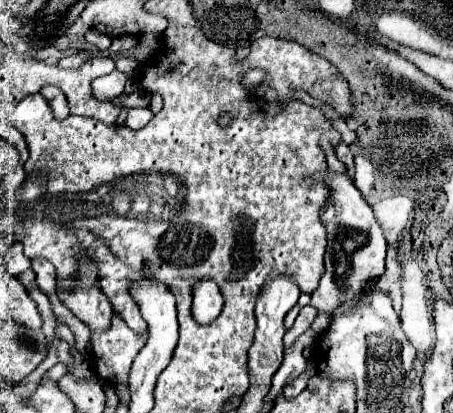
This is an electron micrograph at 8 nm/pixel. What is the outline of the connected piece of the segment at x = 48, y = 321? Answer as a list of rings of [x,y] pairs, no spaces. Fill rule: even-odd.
[[[37,285],[30,290],[29,296],[37,303],[38,311],[43,320],[42,330],[46,337],[47,349],[49,349],[54,339],[56,327],[56,317],[54,316],[49,298],[40,291]]]

